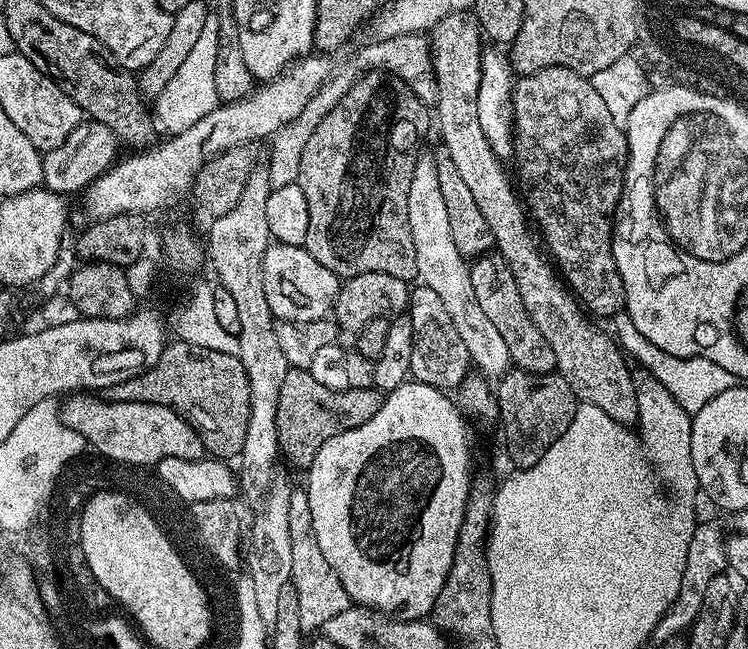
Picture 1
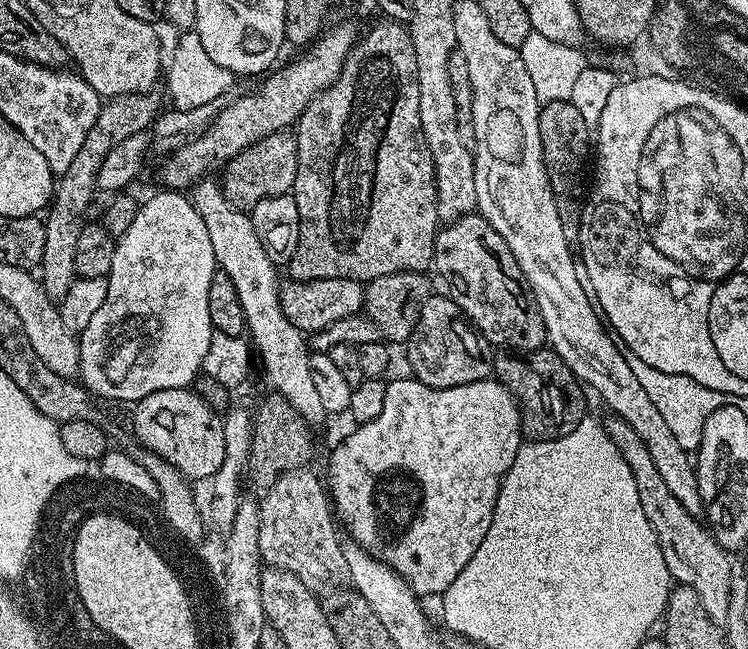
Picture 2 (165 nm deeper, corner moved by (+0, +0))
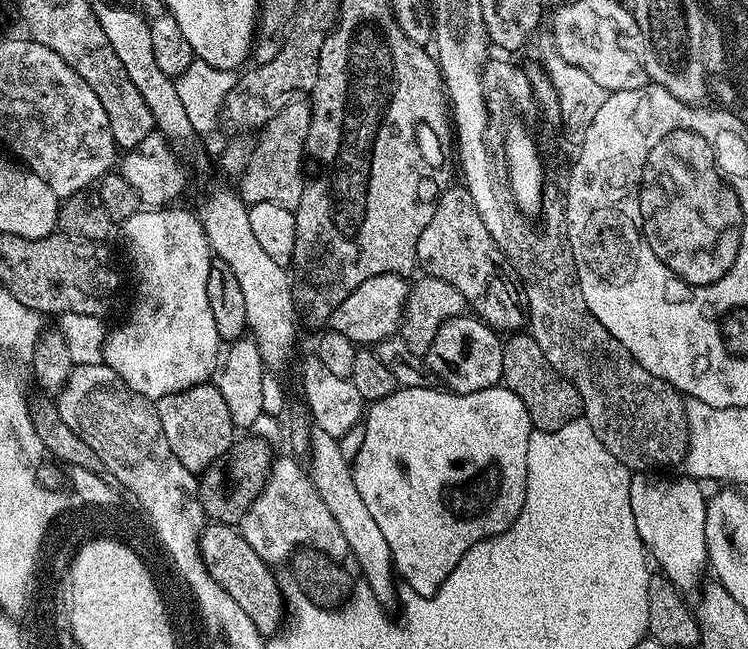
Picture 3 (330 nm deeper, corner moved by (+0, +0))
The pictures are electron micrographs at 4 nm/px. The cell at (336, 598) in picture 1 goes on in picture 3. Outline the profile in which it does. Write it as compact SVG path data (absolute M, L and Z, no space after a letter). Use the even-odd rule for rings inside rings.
M277 455L272 462L272 473L265 488L253 505L238 523L238 530L250 542L250 547L258 558L262 558L269 566L277 566L289 559L292 553L301 550L320 552L332 560L341 562L349 559L346 537L334 522L326 502L322 502L318 490L314 490L314 482L308 469L292 456Z

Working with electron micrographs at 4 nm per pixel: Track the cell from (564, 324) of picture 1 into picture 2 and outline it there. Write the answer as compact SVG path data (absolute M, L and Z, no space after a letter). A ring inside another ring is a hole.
M609 415L607 419L603 421L606 434L610 442L618 446L622 458L626 458L626 466L630 466L642 514L646 514L650 526L654 526L654 534L658 534L658 546L662 546L662 558L666 558L666 566L673 581L690 586L708 617L718 626L724 625L729 607L732 566L729 553L719 548L707 527L697 517L691 516L686 506L682 506L682 502L674 498L674 494L670 494L666 482L662 482L662 477L654 466L654 458L650 458L650 450L646 450L642 438L634 434L634 426L630 426L620 416Z

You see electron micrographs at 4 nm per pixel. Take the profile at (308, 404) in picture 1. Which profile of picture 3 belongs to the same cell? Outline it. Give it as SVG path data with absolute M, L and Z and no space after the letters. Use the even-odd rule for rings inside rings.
M237 439L226 456L216 460L199 479L199 498L205 517L219 524L238 524L265 488L272 473L273 459L274 451L264 439Z

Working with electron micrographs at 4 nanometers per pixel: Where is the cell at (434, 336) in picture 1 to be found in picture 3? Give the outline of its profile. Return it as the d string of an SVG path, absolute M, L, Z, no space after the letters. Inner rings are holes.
M472 314L455 316L442 326L438 326L438 332L434 334L434 340L430 342L430 350L426 357L428 371L447 391L470 394L478 390L497 387L501 383L504 371L502 370L502 350L504 345L495 328L485 324L483 320Z

